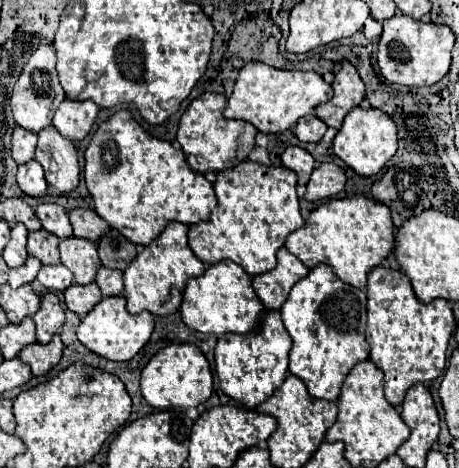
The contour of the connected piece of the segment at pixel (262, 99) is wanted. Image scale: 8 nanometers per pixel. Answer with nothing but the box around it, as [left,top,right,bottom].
[225,61,333,133]

